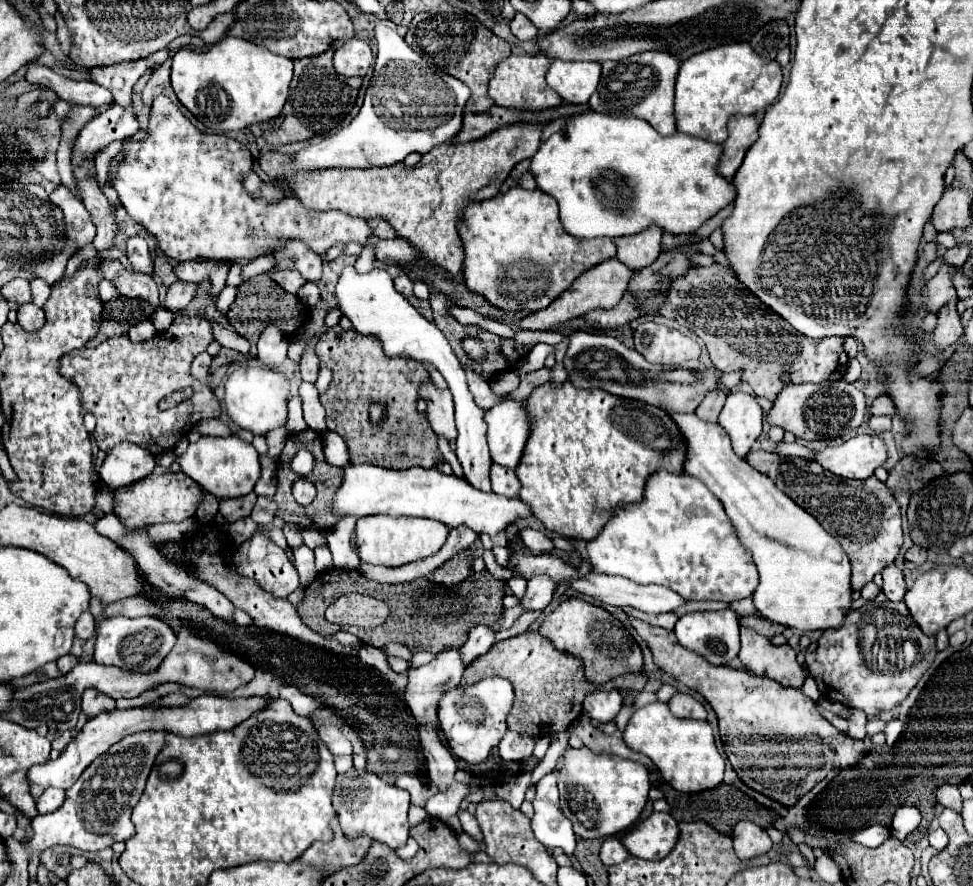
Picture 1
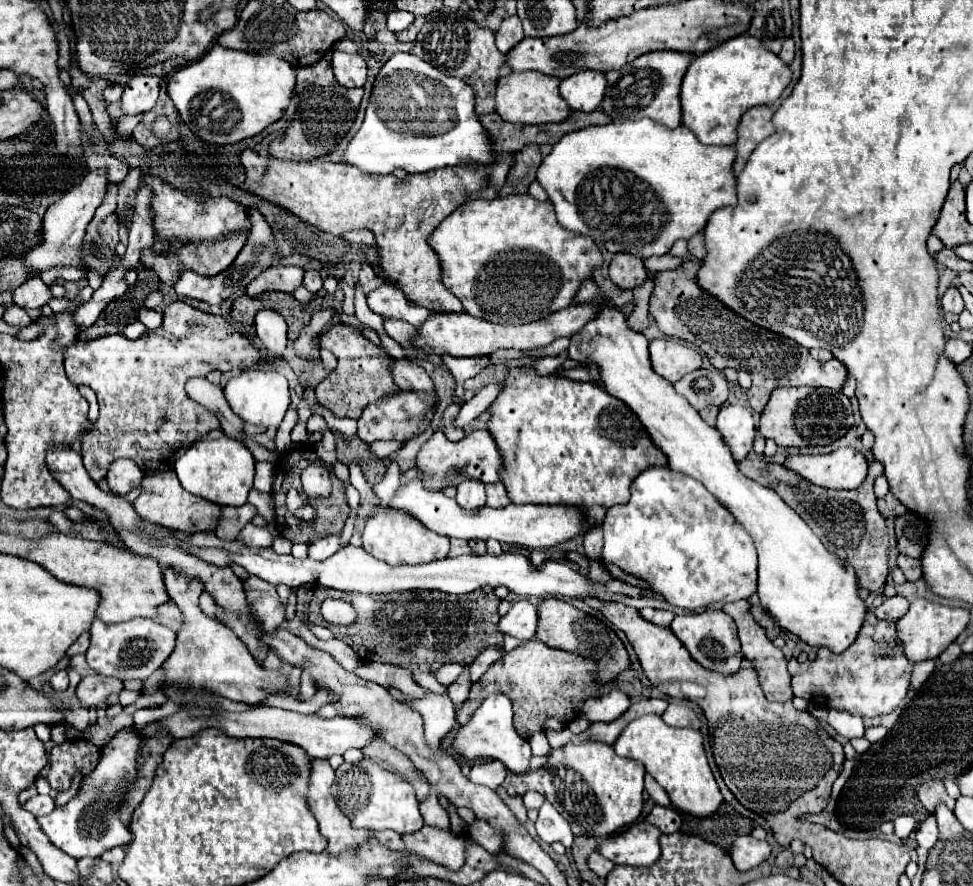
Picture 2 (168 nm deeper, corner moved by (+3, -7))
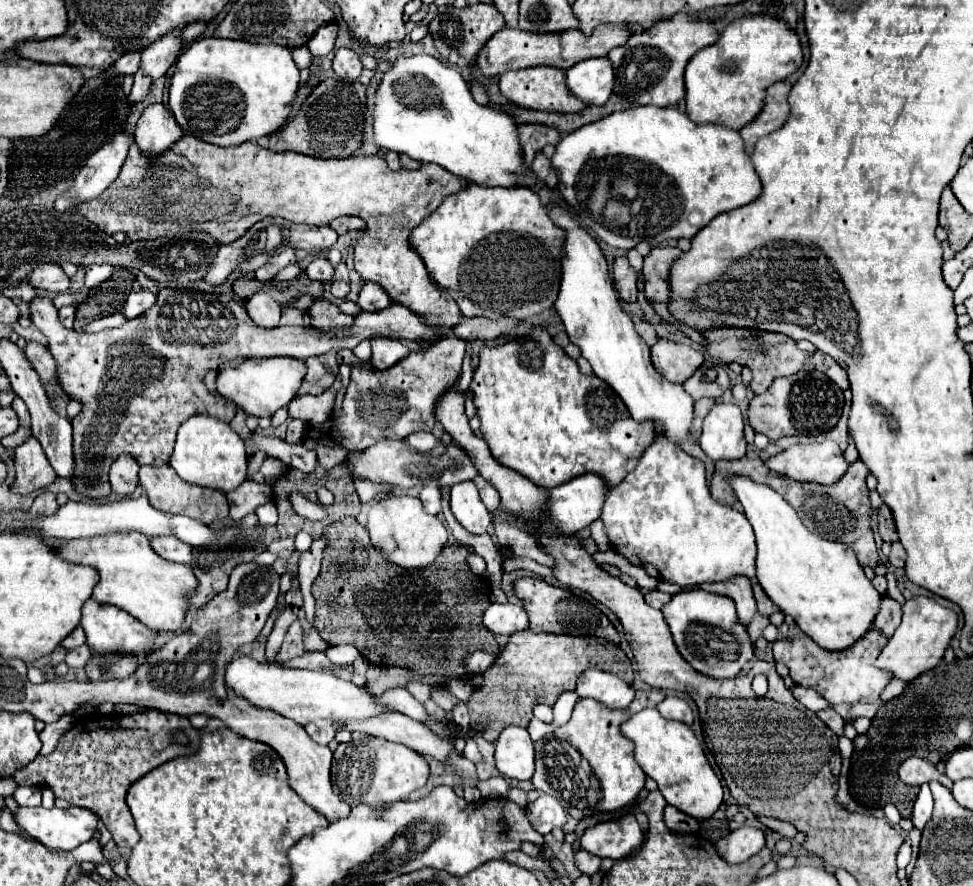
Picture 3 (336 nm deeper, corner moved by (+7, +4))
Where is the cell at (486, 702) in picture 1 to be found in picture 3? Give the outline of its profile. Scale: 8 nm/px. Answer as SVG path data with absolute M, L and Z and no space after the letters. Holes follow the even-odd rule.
M506 727L496 739L496 767L510 779L532 779L534 743L522 727Z

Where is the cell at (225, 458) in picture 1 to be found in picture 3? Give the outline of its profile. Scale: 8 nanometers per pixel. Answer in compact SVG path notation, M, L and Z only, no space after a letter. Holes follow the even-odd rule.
M194 415L180 425L176 447L170 457L170 465L186 483L220 489L220 491L236 489L242 481L246 481L248 475L244 441L226 421L210 415Z

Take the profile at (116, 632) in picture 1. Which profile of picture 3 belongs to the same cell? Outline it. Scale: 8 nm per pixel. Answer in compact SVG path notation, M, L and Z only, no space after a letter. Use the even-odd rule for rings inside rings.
M88 599L84 603L80 625L86 631L86 639L88 639L86 643L96 653L130 653L130 655L140 657L140 655L144 655L146 649L150 649L150 639L152 639L152 649L156 649L160 643L160 633L148 629L138 619L134 619L130 613L126 613L114 605L102 605L94 599Z

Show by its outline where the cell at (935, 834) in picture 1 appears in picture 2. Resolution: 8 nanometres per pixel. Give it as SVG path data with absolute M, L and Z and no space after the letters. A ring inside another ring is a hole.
M928 816L916 830L916 840L918 840L918 846L926 848L926 850L932 850L934 844L938 842L938 828L936 828L936 820L934 816Z

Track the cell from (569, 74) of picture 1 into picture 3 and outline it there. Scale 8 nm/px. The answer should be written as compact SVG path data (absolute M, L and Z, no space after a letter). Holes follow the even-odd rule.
M608 57L580 61L566 71L568 89L586 105L604 105L614 89L614 67Z

